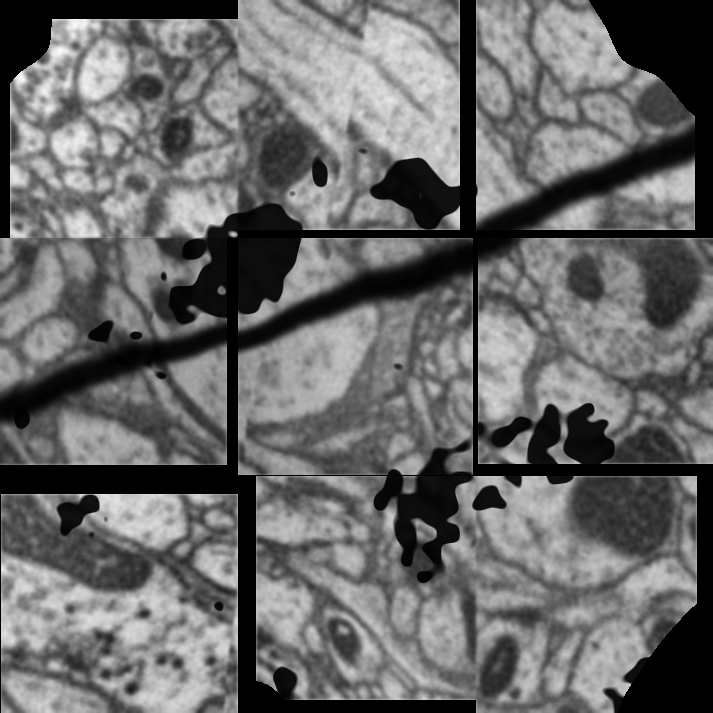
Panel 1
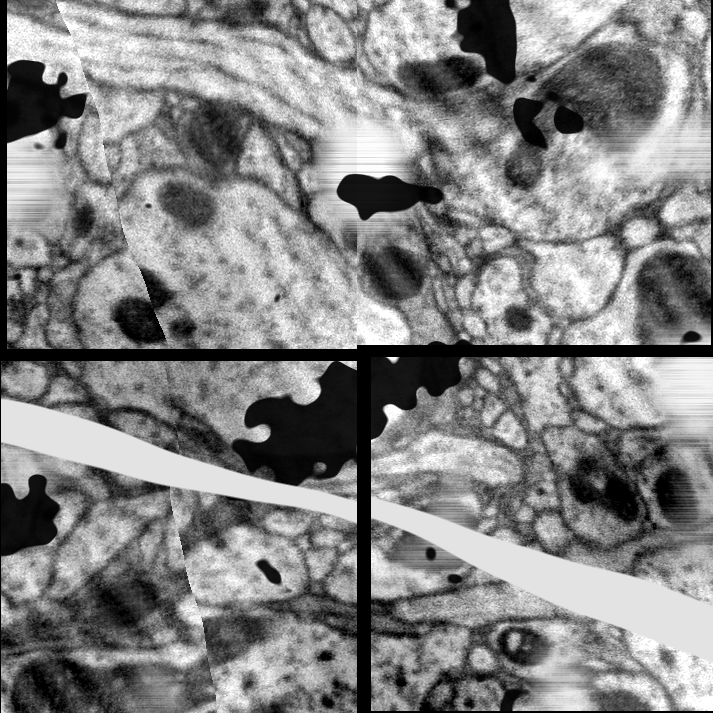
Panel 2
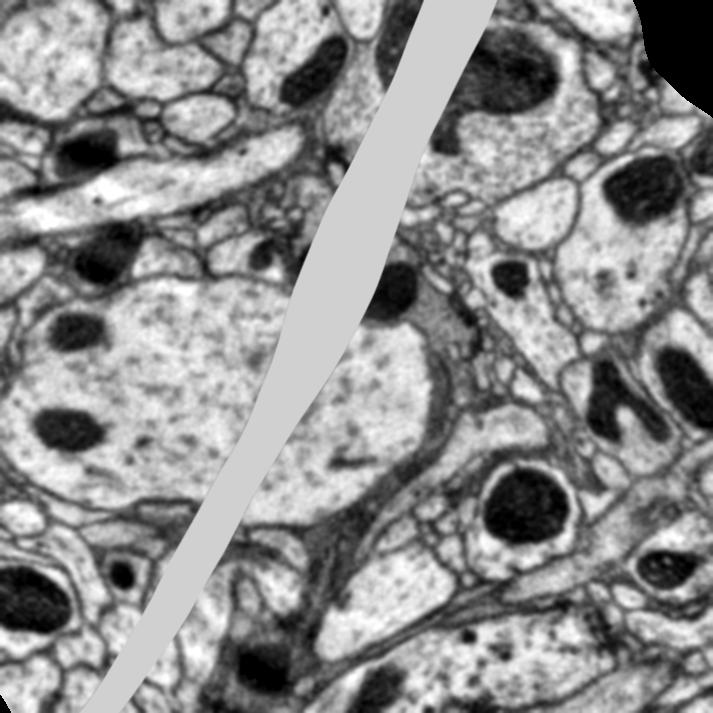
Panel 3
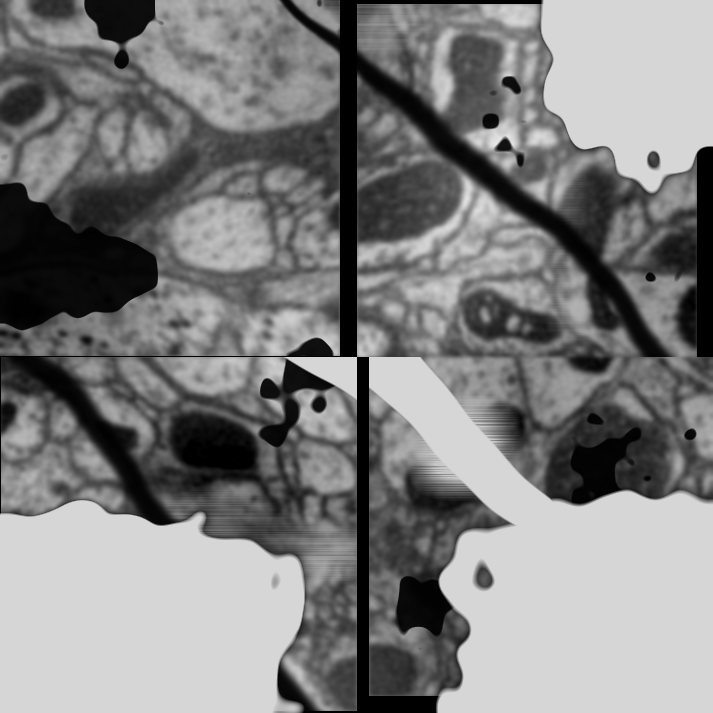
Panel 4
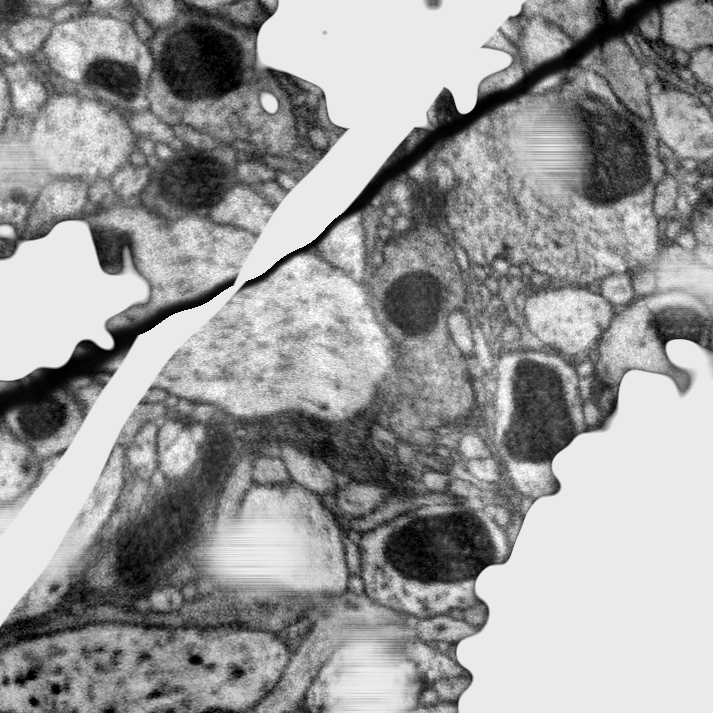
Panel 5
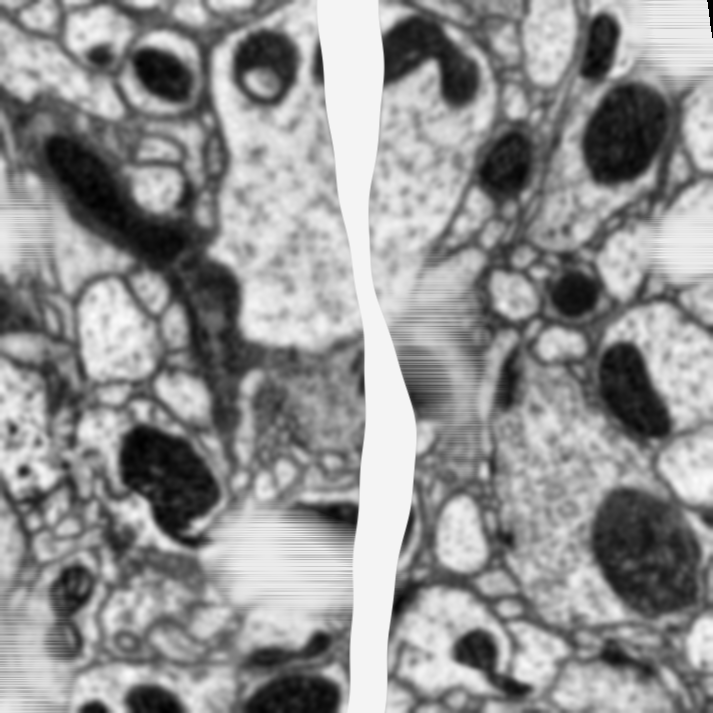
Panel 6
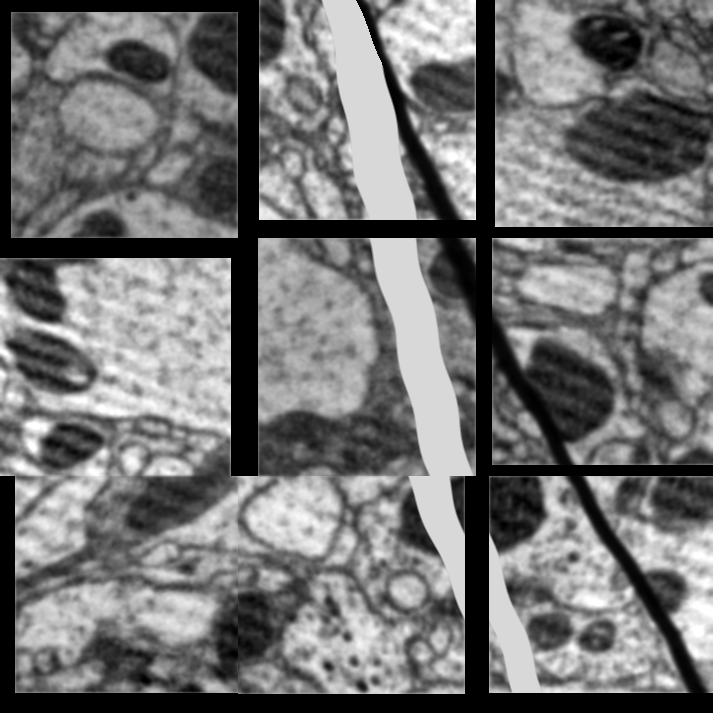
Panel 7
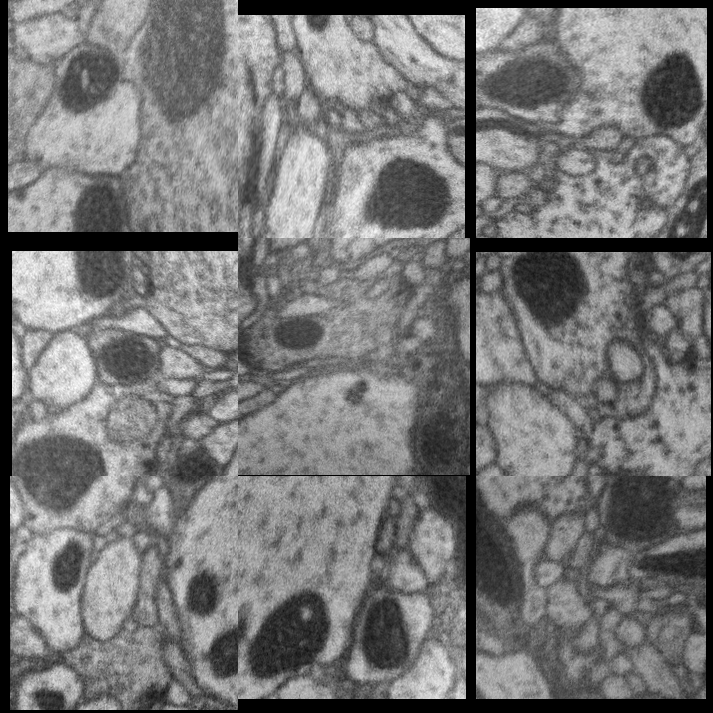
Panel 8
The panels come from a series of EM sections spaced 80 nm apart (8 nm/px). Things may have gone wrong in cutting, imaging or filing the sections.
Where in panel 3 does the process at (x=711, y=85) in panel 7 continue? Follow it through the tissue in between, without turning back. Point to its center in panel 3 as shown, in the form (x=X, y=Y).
(x=603, y=10)

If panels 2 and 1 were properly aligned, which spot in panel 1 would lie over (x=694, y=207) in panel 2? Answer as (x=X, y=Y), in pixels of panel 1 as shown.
(x=701, y=409)

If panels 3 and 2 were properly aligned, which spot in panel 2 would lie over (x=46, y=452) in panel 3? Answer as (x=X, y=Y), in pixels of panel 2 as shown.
(x=100, y=322)

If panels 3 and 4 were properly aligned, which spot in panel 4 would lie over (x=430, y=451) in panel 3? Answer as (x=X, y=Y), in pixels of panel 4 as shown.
(x=332, y=133)

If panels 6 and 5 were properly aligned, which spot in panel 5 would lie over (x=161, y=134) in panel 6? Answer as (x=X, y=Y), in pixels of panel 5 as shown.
(x=129, y=437)

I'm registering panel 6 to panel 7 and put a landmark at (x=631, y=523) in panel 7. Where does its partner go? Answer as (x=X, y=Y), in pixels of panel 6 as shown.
(x=246, y=674)

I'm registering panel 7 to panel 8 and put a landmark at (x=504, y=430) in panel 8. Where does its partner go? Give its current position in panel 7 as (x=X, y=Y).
(x=308, y=476)

